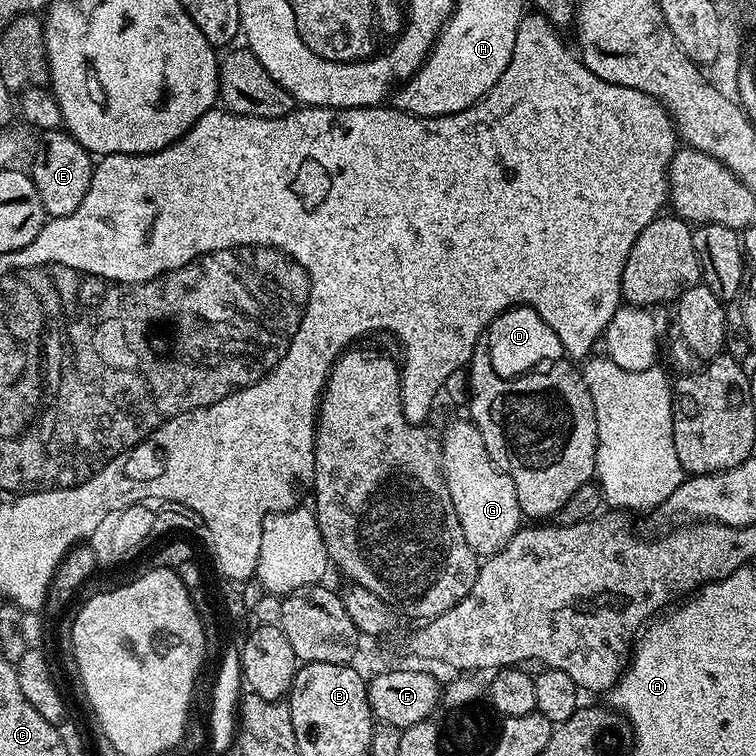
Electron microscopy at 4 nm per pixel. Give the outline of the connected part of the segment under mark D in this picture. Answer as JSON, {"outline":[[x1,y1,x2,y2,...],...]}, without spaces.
{"outline":[[517,305,500,315,488,329,486,343,494,372,507,380,527,375,540,365,555,363,565,355,561,339,537,314,536,309,528,305]]}

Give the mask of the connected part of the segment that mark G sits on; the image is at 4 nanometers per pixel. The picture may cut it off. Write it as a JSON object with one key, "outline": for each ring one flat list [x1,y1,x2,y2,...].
{"outline":[[471,419,456,420,440,440,440,467,444,473,444,481,450,490,450,502,454,502,454,510,458,514,458,522,462,522,462,534,466,534,466,542,476,551,477,557,487,558,498,554,514,538,514,534,522,527,522,513,518,506,518,494,514,494,514,482,490,458,486,450,486,442,482,442,482,434]]}

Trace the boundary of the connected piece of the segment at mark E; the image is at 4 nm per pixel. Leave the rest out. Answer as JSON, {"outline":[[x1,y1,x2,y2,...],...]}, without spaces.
{"outline":[[49,128,39,133,36,153,32,156,30,175,42,198,42,206,49,217,69,216,82,206,86,190,90,190,90,178,94,167,93,157,66,130]]}

